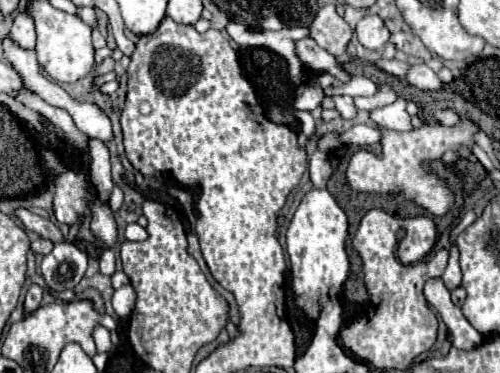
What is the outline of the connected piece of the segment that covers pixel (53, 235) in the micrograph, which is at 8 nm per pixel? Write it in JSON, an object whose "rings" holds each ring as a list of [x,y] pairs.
{"rings":[[[19,209],[19,211],[17,211],[17,217],[19,217],[21,223],[25,225],[25,229],[31,229],[31,231],[39,233],[43,239],[49,239],[49,241],[53,241],[53,243],[65,241],[61,229],[59,229],[53,221],[43,219],[43,217],[39,217],[39,215],[33,215],[33,213],[27,211],[27,209]]]}

